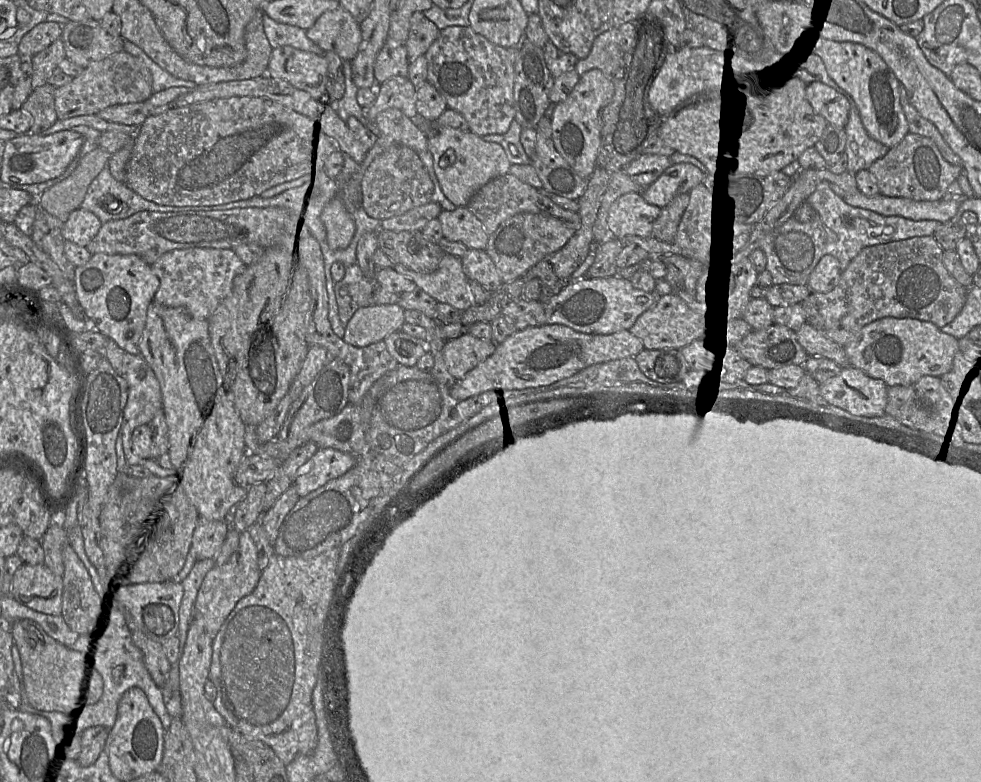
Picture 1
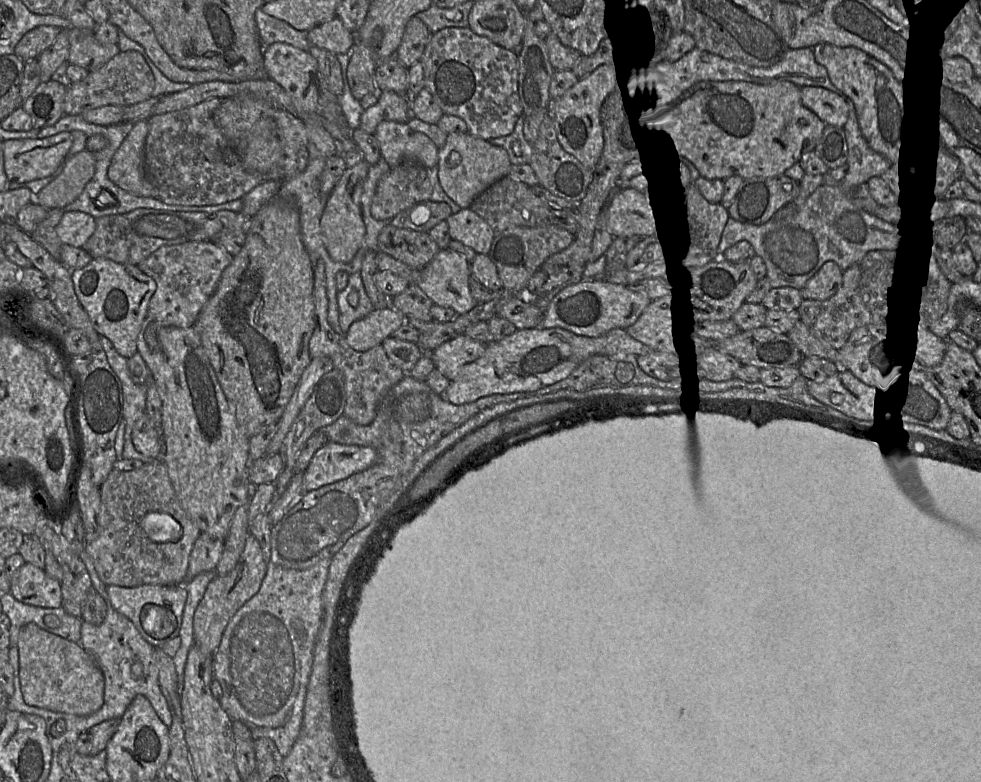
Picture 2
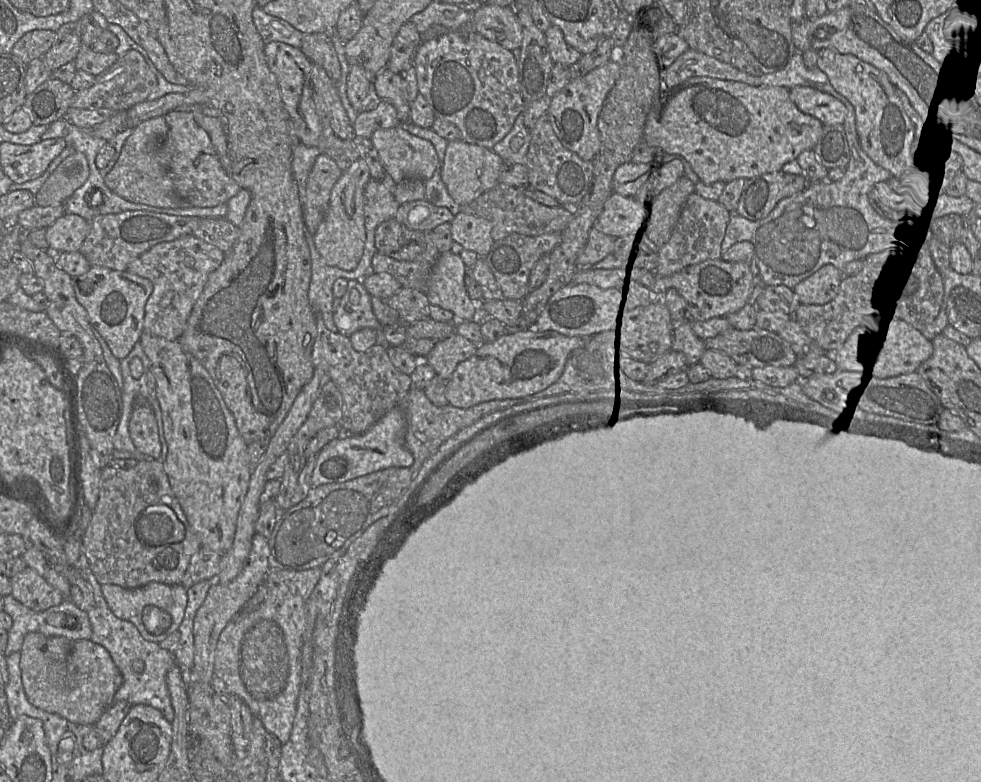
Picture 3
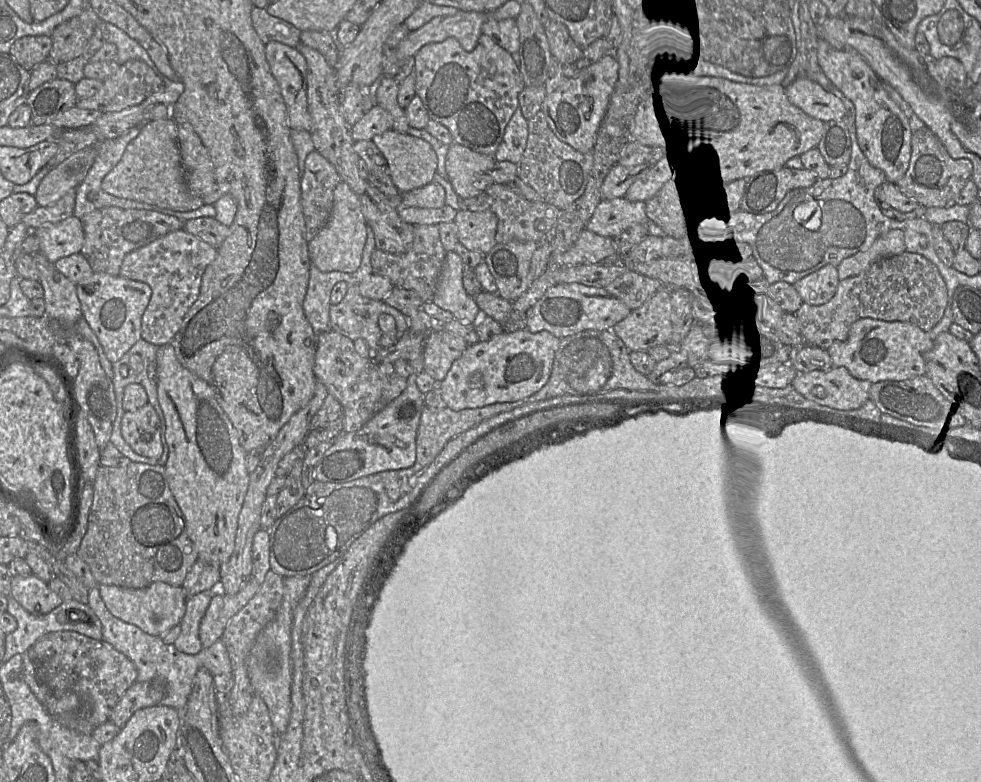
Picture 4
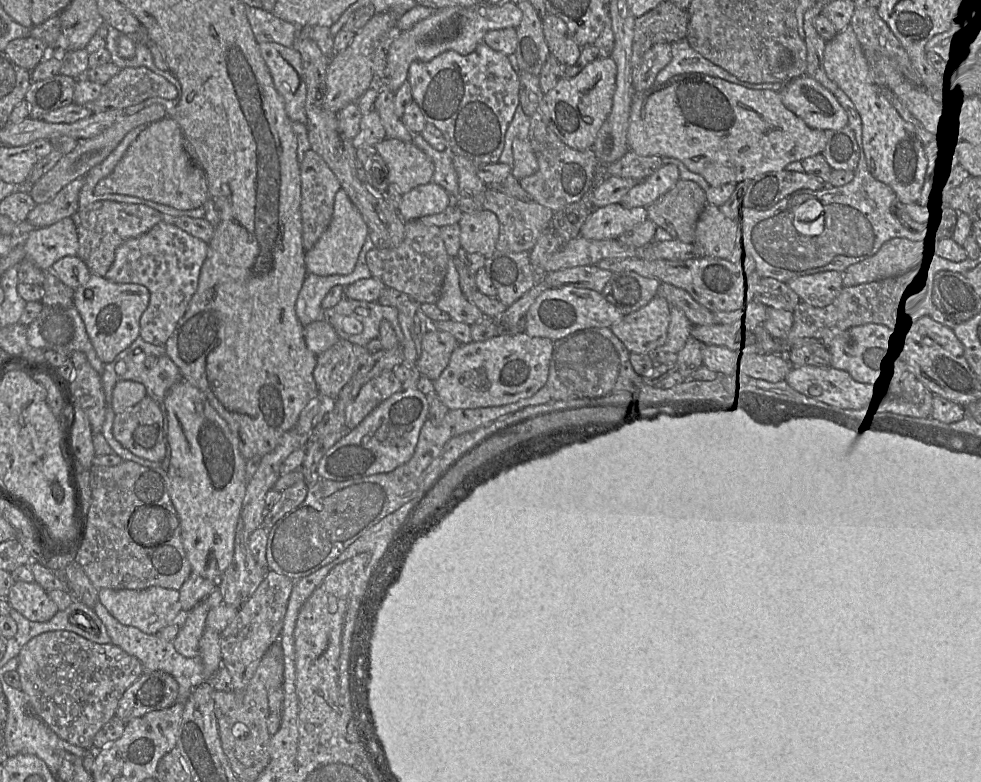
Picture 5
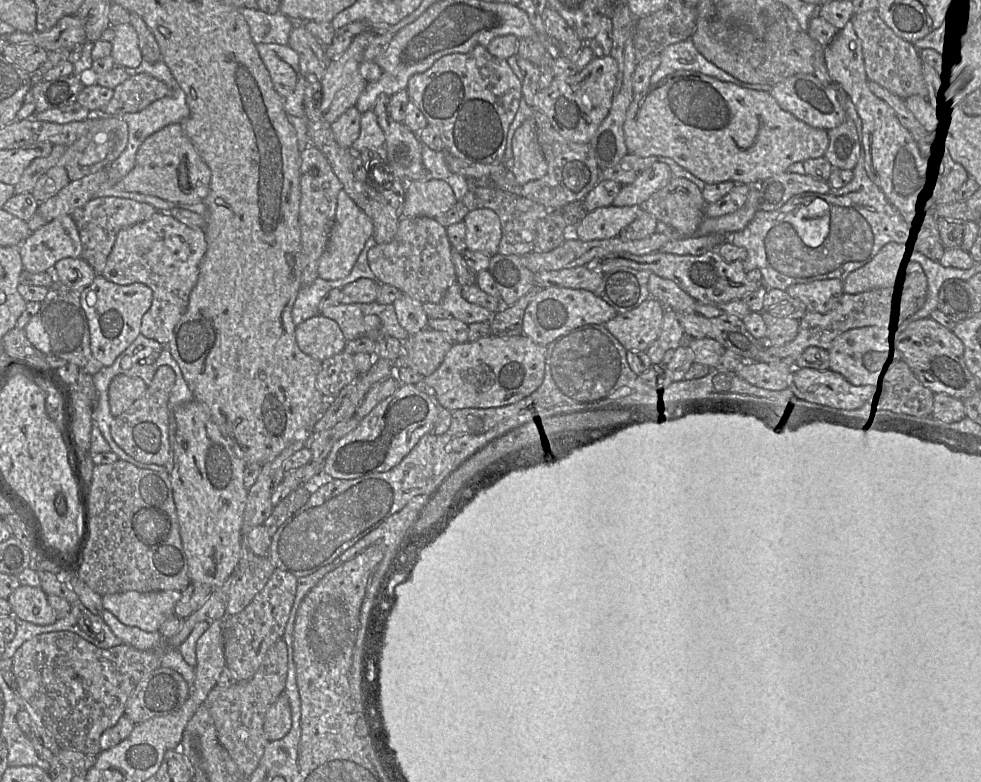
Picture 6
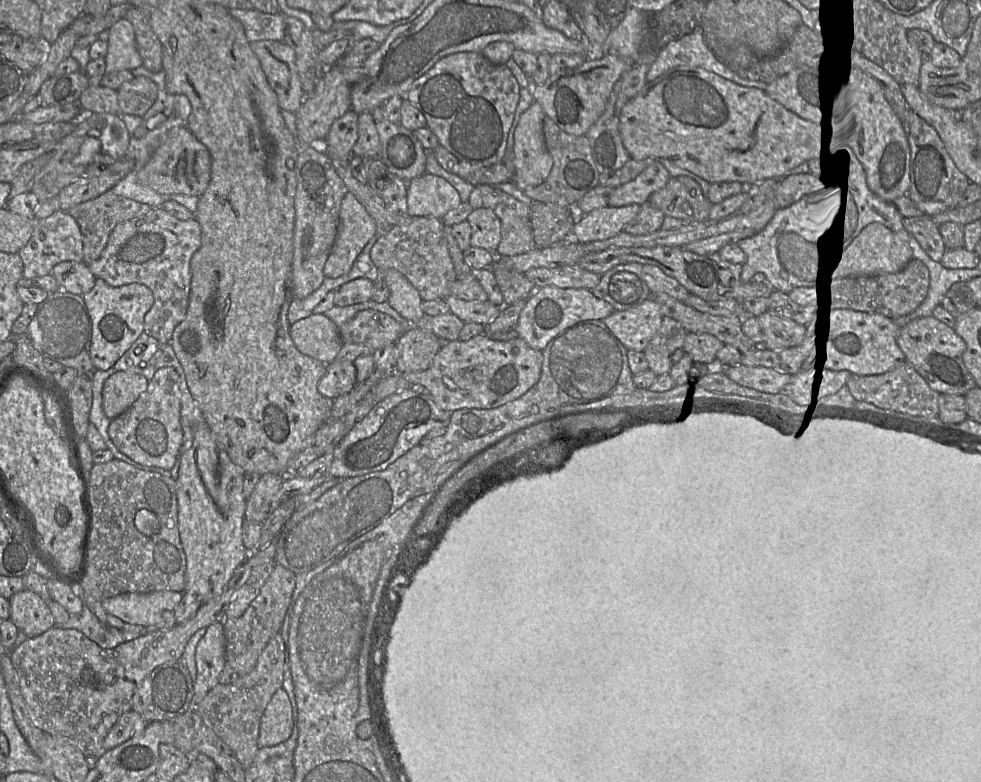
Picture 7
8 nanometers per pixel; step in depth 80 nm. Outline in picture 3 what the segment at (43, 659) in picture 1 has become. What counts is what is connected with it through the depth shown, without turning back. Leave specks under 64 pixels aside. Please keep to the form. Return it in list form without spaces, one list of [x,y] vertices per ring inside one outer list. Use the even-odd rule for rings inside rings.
[[[39,632],[28,633],[20,650],[23,689],[33,706],[57,714],[72,723],[95,725],[107,706],[92,691],[87,675],[68,671],[67,657],[72,643],[65,637],[47,637]]]

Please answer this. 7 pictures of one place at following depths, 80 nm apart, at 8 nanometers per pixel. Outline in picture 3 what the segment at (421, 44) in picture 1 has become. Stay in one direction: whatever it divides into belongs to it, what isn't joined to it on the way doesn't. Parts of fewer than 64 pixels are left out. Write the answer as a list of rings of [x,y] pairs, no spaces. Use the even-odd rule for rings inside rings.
[[[408,21],[403,24],[392,42],[387,68],[403,74],[414,66],[414,58],[421,43],[421,33],[414,23]]]

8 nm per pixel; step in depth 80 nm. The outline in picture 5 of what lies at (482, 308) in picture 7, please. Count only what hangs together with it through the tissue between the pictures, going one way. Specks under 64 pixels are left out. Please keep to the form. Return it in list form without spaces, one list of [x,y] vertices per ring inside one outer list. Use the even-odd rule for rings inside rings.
[[[450,258],[441,295],[436,306],[449,314],[452,320],[472,326],[484,318],[481,310],[469,302],[460,288],[455,259]]]

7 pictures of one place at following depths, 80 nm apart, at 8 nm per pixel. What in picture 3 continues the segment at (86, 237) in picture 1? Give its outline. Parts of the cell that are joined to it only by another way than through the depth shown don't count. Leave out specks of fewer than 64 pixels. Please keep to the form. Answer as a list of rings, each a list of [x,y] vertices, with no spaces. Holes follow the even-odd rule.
[[[65,213],[46,228],[46,240],[53,254],[79,251],[90,231],[90,222],[77,214]]]

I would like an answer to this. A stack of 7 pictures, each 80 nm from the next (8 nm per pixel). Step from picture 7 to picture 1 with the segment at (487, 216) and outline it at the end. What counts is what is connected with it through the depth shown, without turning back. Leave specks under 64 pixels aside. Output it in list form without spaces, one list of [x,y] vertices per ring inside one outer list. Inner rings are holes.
[[[458,207],[453,212],[443,210],[437,220],[441,223],[444,238],[448,241],[462,243],[468,249],[487,249],[490,235],[467,207]]]

